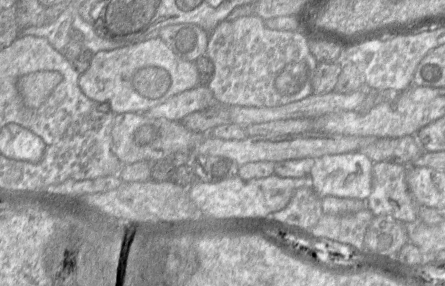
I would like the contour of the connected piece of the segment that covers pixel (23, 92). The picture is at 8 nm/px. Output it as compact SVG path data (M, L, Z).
M38 71L21 76L17 88L26 107L39 108L62 81L57 71Z

